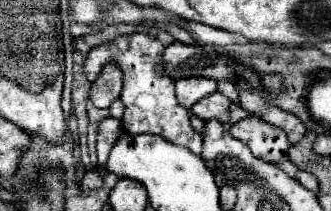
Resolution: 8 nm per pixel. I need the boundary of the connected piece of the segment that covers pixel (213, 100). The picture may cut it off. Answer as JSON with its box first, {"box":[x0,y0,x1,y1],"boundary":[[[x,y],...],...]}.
{"box":[192,92,230,122],"boundary":[[[214,92],[210,96],[204,96],[202,100],[198,100],[194,106],[192,106],[192,112],[202,118],[202,120],[210,120],[210,118],[216,118],[220,122],[226,122],[228,120],[228,108],[230,108],[230,100],[220,94],[220,92]]]}

